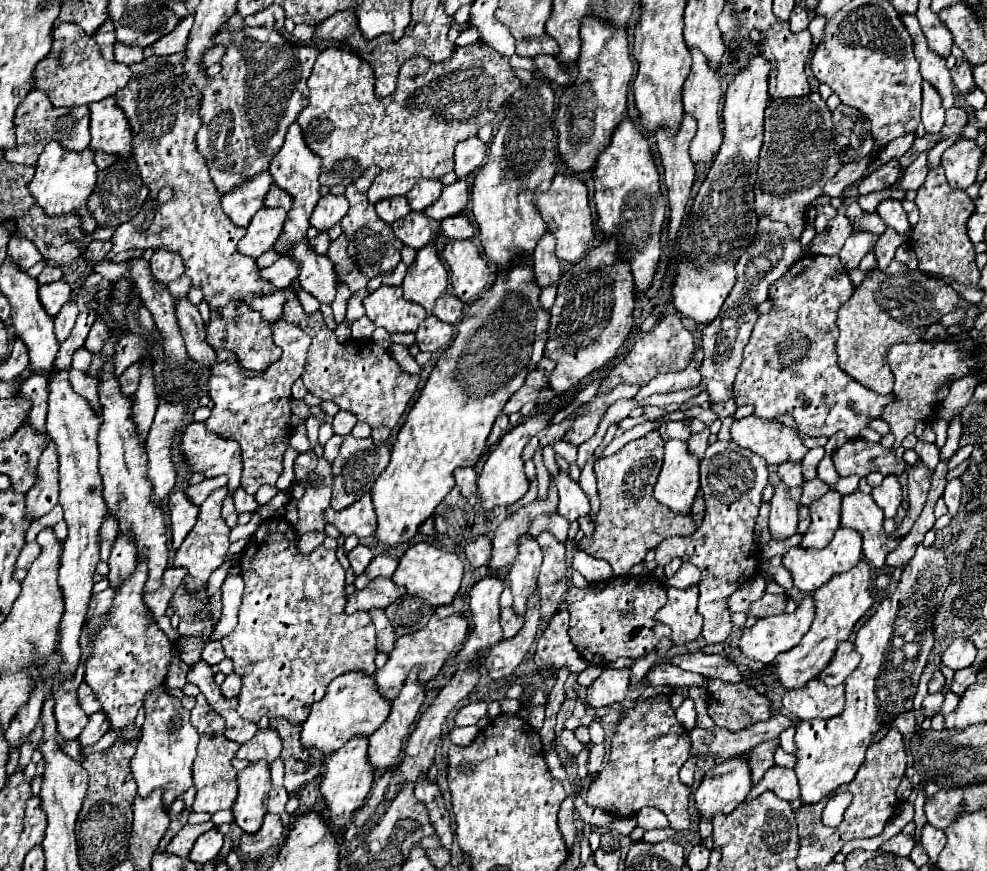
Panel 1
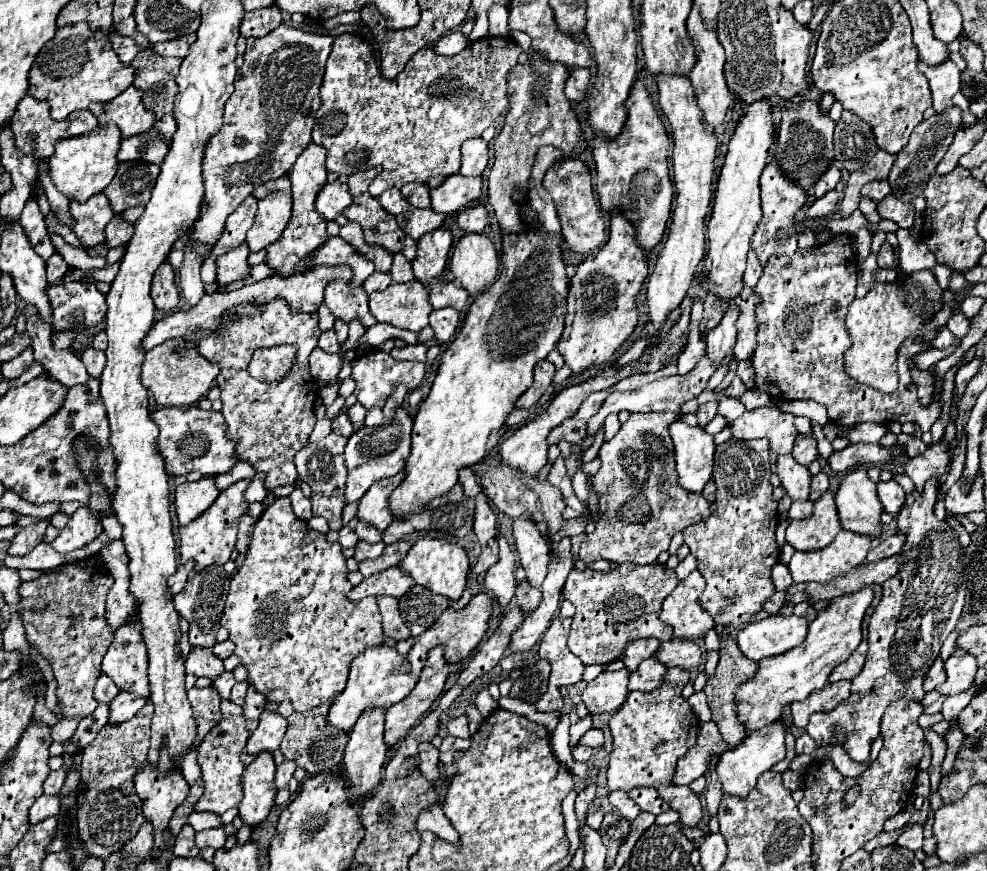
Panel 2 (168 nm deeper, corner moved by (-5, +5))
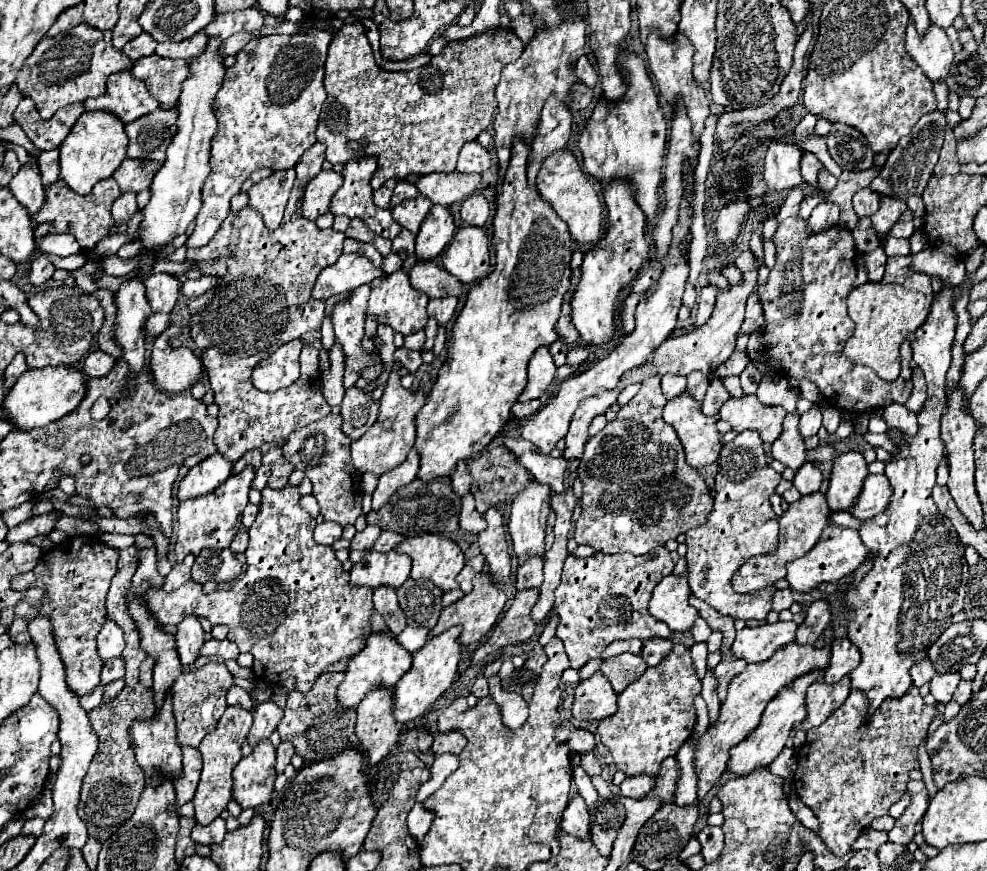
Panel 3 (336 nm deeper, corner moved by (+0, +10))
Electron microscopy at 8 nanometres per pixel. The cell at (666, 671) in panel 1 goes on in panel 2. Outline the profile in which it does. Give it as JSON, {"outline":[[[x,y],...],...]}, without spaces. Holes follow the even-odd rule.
{"outline":[[[647,658],[639,664],[639,668],[635,672],[631,672],[629,676],[629,690],[653,690],[663,682],[663,674],[665,674],[665,666],[655,660],[655,658]]]}

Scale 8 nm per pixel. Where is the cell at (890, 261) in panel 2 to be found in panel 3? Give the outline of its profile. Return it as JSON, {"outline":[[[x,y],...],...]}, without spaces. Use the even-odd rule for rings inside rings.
{"outline":[[[882,247],[870,251],[864,255],[864,263],[868,267],[868,277],[870,281],[880,281],[884,275],[884,265],[886,265],[886,253]]]}

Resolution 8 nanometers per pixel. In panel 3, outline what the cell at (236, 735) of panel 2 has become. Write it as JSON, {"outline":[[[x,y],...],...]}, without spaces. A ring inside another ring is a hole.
{"outline":[[[226,707],[224,715],[220,717],[216,731],[206,735],[206,739],[202,739],[198,751],[202,755],[202,775],[200,775],[200,783],[194,795],[194,807],[196,807],[196,821],[200,825],[208,825],[210,821],[214,821],[228,805],[228,801],[232,799],[232,769],[236,767],[236,763],[240,761],[240,747],[250,731],[252,725],[252,713],[242,709],[242,707]]]}

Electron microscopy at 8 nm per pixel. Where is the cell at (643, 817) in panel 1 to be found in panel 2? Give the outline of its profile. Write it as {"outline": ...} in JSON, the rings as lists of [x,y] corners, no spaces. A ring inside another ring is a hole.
{"outline":[[[635,788],[629,792],[629,796],[639,804],[639,808],[643,812],[651,812],[657,816],[657,814],[669,810],[669,804],[661,800],[661,796],[655,788]]]}

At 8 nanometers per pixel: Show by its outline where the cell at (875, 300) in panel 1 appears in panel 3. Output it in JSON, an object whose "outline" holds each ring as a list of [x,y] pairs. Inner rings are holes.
{"outline":[[[912,273],[902,285],[898,285],[898,283],[872,283],[872,281],[868,281],[864,285],[854,287],[850,291],[850,295],[848,295],[848,315],[854,321],[856,329],[854,329],[854,335],[846,341],[842,355],[848,357],[852,363],[870,367],[872,371],[876,371],[876,375],[880,379],[894,381],[900,375],[900,353],[898,353],[900,343],[902,343],[902,339],[908,333],[916,331],[926,321],[926,317],[930,313],[932,299],[934,299],[934,293],[932,293],[932,285],[930,285],[930,277],[926,273]]]}

